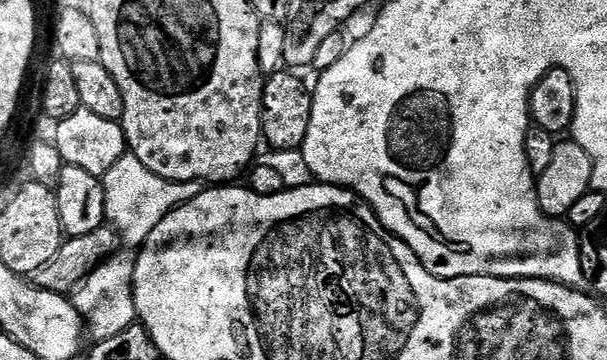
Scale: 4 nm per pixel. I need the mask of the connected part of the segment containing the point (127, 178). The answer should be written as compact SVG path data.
M129 154L122 156L120 162L116 162L116 166L112 166L112 170L108 170L108 174L104 174L100 179L103 183L106 218L109 227L117 232L123 249L141 249L148 234L152 234L152 230L160 226L160 222L173 208L188 203L204 190L201 180L172 182L160 178L160 174L152 174L152 170L148 170L148 166L140 162L140 158Z

